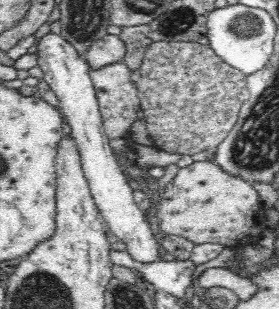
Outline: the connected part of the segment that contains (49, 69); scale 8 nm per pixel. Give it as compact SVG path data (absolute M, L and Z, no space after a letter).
M49 32L38 43L37 56L39 66L43 69L43 81L50 85L58 99L58 107L65 116L70 128L71 139L79 151L81 167L88 182L89 189L102 214L108 229L126 244L126 252L136 263L156 263L160 261L159 237L152 234L146 222L147 216L134 203L134 193L122 167L110 146L101 119L100 106L95 89L90 79L90 66L83 56L78 55L74 46L66 42L61 35Z

